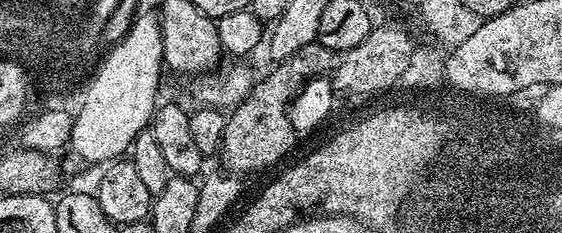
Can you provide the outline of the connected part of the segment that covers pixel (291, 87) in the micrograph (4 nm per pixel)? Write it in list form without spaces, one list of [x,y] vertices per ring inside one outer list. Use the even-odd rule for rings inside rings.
[[[312,42],[299,48],[294,56],[285,58],[276,66],[265,80],[256,79],[252,89],[239,105],[235,106],[226,117],[224,136],[221,141],[219,159],[228,173],[239,175],[243,160],[263,160],[265,147],[279,147],[283,144],[283,132],[290,133],[292,126],[288,118],[288,106],[299,91],[302,82],[310,78],[328,75],[337,70],[340,63],[336,58],[329,58],[332,50],[320,42]]]

